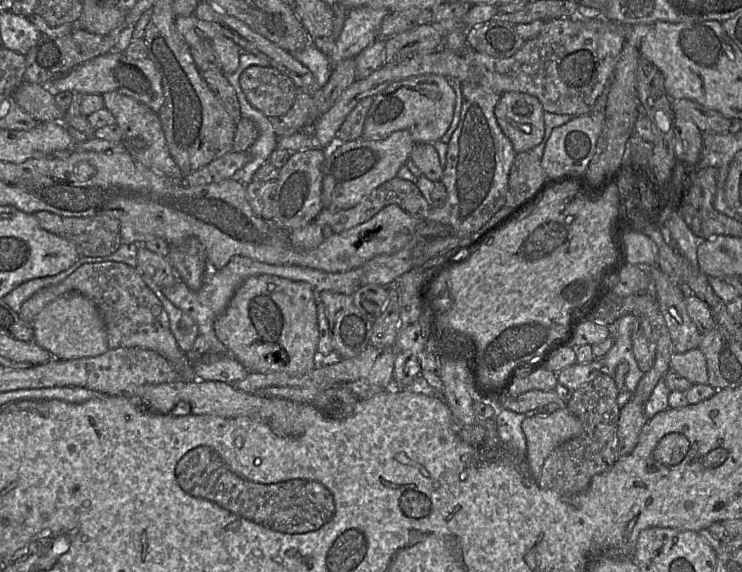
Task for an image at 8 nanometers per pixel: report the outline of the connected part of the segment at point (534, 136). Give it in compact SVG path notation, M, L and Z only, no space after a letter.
M508 91L500 95L494 114L516 153L533 149L544 134L544 109L535 96Z

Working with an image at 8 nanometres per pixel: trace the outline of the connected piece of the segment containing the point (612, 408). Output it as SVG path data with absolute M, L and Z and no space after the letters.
M599 373L595 379L584 386L570 393L565 393L565 406L583 422L584 429L579 436L569 439L556 447L545 459L538 482L541 489L554 490L564 495L574 495L585 490L593 476L603 473L613 466L617 460L617 431L620 414L617 397L620 392L611 376Z

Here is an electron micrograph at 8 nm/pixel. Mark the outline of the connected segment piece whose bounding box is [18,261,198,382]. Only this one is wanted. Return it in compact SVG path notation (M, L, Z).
M121 262L85 264L58 284L42 288L21 306L19 317L32 325L42 309L61 295L78 292L94 302L99 310L107 332L109 349L139 347L157 352L164 357L177 373L178 381L198 380L193 363L180 350L170 330L169 317L161 301L147 287L138 268Z

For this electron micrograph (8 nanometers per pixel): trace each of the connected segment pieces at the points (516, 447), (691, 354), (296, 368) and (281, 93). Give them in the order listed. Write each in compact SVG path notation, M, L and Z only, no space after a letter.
M498 408L495 415L499 442L502 447L522 456L526 456L527 452L527 442L521 427L526 416L526 413L517 413L505 408Z
M698 348L684 353L674 352L670 357L670 370L676 371L692 384L708 383L706 358Z
M272 275L246 278L233 295L227 309L214 322L217 338L250 373L283 372L290 376L303 376L319 364L317 345L317 294L311 285Z
M271 66L248 67L240 76L240 85L250 104L267 118L285 114L298 92L289 76Z

